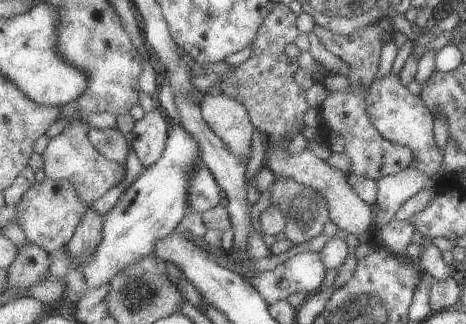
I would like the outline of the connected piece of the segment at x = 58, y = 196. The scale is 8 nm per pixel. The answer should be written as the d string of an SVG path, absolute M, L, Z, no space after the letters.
M45 177L25 193L17 207L18 223L23 227L27 239L55 254L70 242L91 204L81 199L71 180L52 180Z

